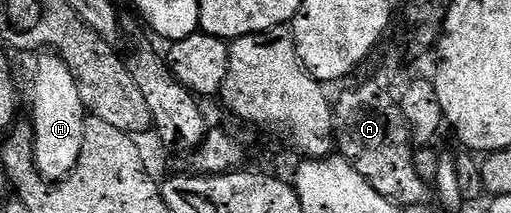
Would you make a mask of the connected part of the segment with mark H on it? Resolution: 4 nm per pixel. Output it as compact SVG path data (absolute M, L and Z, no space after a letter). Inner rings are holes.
M45 52L37 59L33 66L33 159L42 176L60 180L77 169L77 161L83 152L87 111L79 96L79 84L75 84L75 76L71 76L71 69L60 55Z

